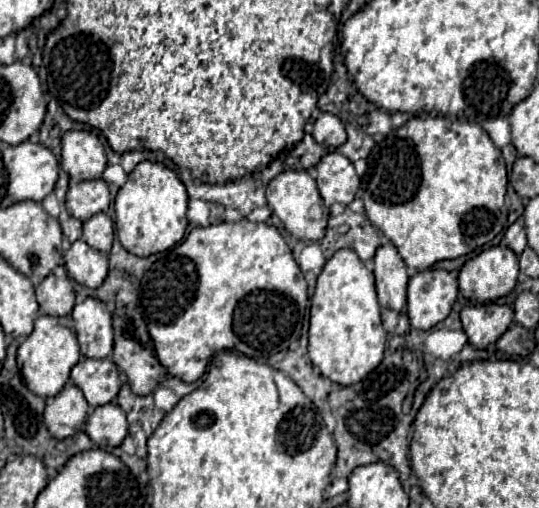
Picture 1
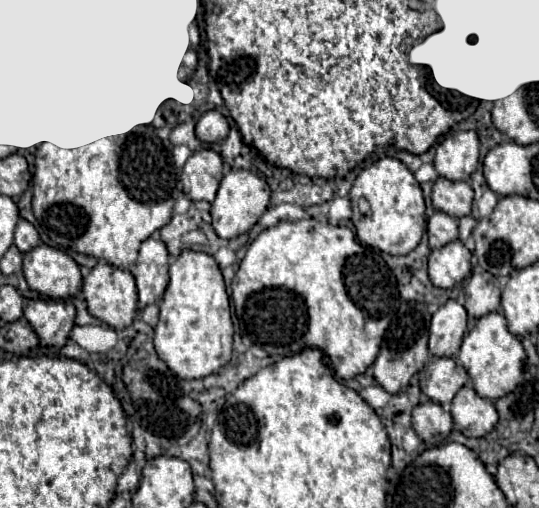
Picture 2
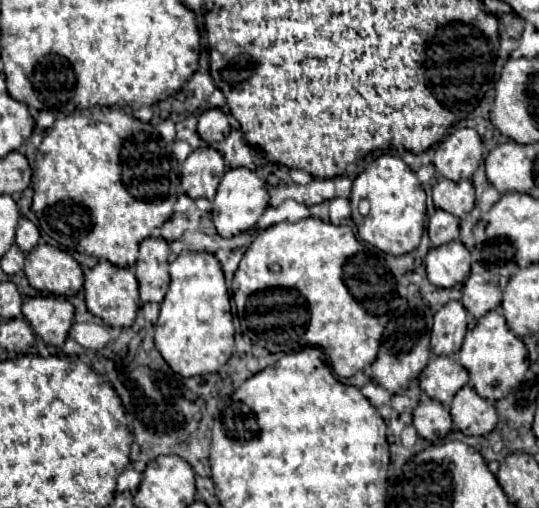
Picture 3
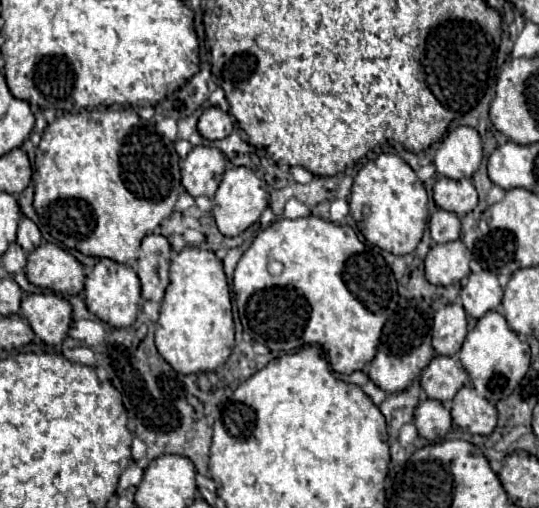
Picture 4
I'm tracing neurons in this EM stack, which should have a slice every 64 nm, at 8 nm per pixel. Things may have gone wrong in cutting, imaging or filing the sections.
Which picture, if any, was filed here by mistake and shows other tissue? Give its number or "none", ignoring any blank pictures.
none

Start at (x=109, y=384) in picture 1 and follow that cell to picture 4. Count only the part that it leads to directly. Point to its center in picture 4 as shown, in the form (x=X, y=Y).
(x=442, y=378)

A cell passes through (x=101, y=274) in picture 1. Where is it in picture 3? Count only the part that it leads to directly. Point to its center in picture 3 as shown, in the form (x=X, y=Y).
(x=448, y=265)

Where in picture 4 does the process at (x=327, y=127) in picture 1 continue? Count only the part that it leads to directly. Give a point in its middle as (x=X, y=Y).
(x=214, y=125)

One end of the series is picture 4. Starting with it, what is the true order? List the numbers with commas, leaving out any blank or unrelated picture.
4, 3, 2, 1

